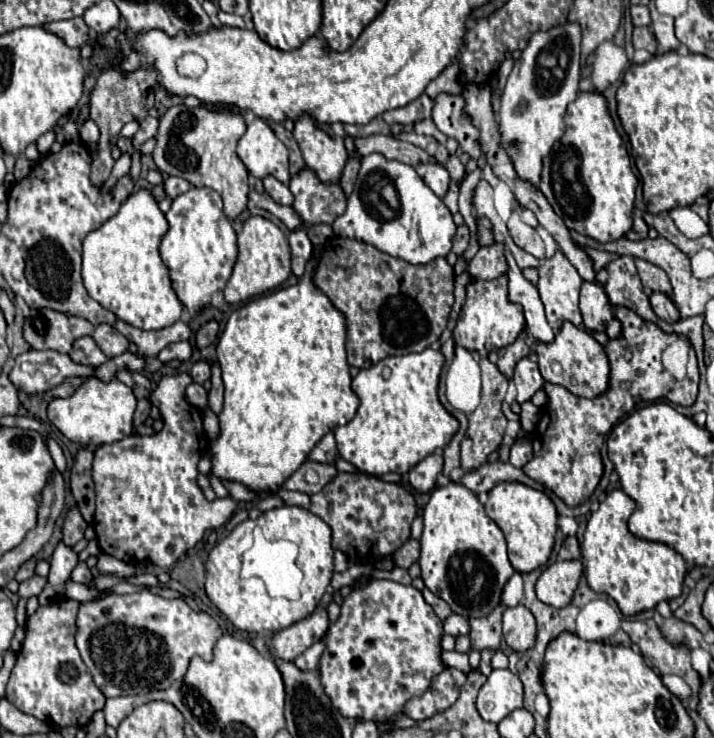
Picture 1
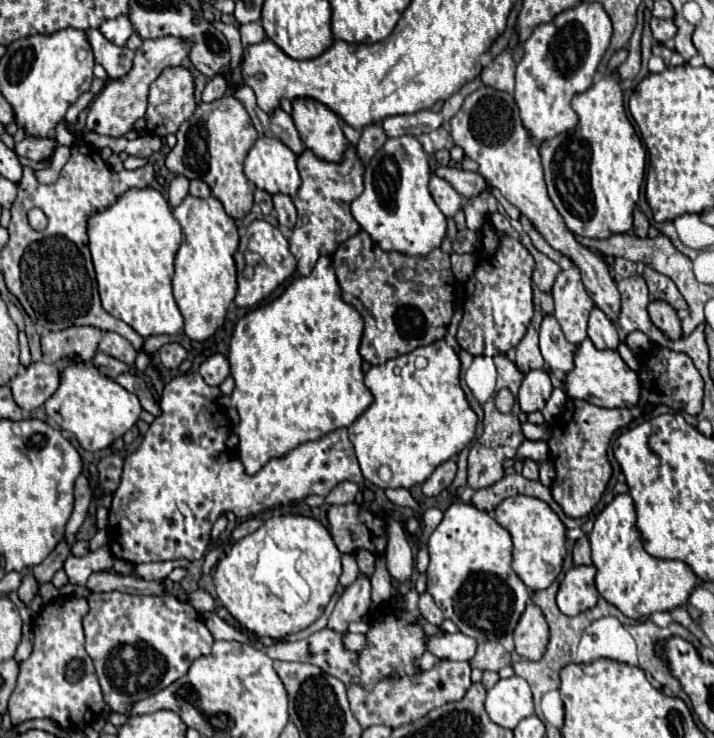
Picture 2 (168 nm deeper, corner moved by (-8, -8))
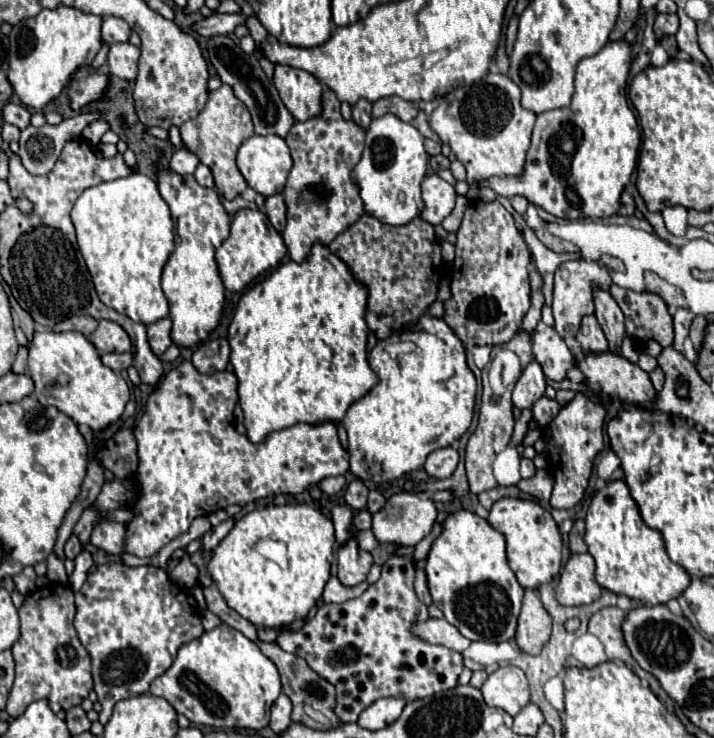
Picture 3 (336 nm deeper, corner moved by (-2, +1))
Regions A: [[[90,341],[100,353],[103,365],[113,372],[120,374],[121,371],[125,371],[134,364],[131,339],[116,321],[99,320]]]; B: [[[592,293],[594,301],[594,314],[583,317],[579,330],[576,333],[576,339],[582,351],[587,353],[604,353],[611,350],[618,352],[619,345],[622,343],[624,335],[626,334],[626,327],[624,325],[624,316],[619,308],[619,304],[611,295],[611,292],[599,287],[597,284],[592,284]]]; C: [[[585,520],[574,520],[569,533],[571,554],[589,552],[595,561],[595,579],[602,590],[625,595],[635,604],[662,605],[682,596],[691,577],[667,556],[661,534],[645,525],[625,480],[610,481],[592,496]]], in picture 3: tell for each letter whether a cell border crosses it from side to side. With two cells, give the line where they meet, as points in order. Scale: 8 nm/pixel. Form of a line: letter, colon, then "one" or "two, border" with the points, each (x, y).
A: two, border (131, 352), (102, 352), (100, 354)
B: two, border (594, 314), (606, 336), (609, 349)
C: two, border (584, 521), (583, 539), (588, 551)

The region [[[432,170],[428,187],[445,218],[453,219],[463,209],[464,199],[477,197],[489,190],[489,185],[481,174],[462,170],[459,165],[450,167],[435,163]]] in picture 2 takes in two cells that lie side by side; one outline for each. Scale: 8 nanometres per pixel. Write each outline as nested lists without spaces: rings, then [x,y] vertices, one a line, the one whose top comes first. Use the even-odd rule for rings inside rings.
[[[435,163],[432,170],[434,175],[447,180],[464,199],[477,197],[483,191],[489,190],[489,185],[481,174],[462,170],[459,165],[450,167]]]
[[[433,174],[428,187],[435,204],[445,218],[453,219],[453,216],[463,209],[464,197],[447,180]]]

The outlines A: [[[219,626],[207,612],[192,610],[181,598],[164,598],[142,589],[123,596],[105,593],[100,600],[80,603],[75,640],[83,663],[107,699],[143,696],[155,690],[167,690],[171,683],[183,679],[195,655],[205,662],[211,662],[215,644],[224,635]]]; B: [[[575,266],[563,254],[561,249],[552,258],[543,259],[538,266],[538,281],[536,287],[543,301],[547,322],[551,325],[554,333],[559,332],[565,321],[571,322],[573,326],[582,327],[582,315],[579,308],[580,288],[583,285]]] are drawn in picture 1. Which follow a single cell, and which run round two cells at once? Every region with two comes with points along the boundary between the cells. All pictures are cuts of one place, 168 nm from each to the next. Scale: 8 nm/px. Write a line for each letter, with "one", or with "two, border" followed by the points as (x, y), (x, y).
A: one
B: one

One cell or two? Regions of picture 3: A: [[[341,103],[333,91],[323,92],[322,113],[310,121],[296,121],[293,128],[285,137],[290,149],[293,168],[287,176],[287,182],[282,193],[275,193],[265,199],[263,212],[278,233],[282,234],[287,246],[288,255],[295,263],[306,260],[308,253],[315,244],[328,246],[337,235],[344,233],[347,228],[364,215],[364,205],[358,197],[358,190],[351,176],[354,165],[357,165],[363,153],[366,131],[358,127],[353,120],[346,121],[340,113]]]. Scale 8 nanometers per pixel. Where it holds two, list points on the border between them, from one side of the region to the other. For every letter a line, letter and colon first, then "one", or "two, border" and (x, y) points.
A: two, border (282, 193), (285, 203), (285, 226), (282, 233)

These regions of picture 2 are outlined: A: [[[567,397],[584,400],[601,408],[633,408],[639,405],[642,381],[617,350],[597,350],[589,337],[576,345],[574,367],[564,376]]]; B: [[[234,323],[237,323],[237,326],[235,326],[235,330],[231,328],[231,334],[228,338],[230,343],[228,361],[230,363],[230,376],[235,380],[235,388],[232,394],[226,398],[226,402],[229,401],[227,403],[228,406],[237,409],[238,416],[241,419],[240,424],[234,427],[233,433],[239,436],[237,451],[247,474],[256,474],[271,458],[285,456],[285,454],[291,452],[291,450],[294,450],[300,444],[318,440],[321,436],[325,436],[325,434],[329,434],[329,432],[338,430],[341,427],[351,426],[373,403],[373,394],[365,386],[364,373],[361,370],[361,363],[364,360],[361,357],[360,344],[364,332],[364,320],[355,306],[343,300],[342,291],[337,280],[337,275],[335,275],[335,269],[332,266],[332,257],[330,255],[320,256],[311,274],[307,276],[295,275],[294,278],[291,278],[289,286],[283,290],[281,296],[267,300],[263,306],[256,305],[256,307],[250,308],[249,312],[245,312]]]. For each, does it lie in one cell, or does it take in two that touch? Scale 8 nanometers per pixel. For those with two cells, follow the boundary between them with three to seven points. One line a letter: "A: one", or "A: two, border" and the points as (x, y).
A: one
B: one

